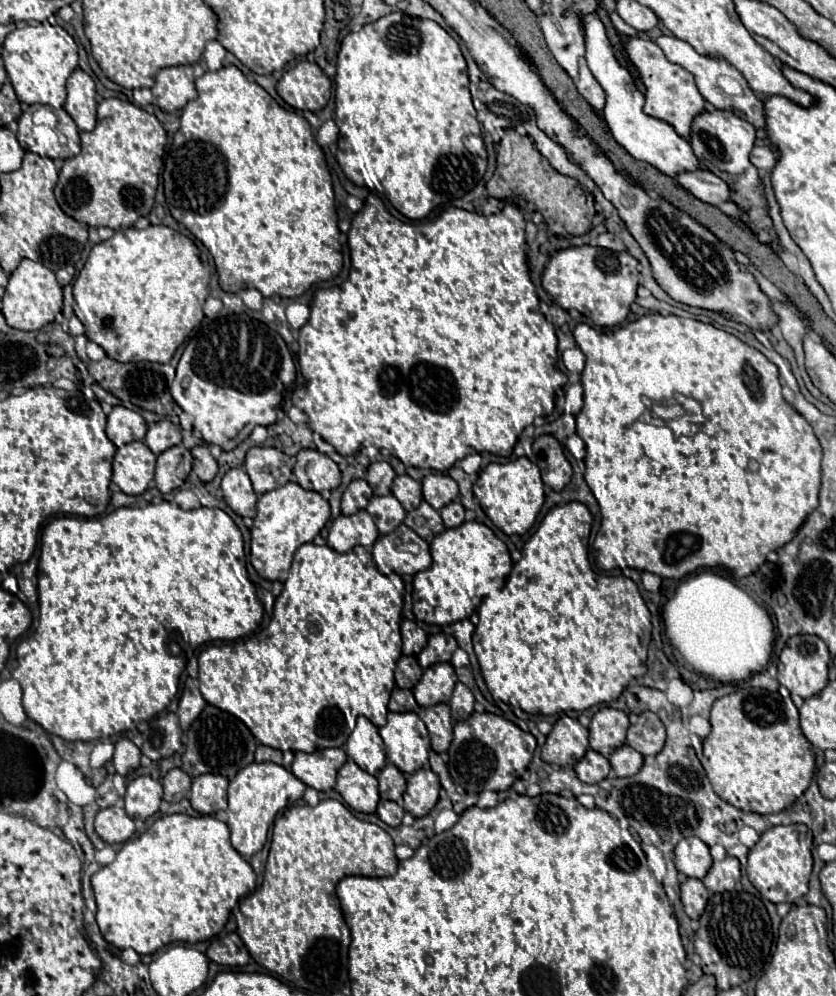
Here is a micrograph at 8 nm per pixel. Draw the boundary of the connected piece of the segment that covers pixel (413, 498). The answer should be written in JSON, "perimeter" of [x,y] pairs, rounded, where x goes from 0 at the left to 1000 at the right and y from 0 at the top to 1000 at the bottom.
{"perimeter":[[[475,477],[470,483],[470,497],[477,501],[477,505],[482,507],[484,513],[496,511],[504,503],[506,503],[506,495],[504,495],[504,485],[492,481],[489,477]]]}

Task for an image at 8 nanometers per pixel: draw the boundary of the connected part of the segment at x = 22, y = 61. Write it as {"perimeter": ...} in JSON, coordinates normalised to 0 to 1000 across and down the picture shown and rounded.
{"perimeter":[[[57,21],[35,23],[13,31],[6,37],[1,57],[6,61],[8,75],[16,83],[20,99],[39,105],[51,103],[66,109],[75,107],[78,103],[78,83],[80,77],[92,67],[92,43],[87,37],[71,25],[61,25]]]}

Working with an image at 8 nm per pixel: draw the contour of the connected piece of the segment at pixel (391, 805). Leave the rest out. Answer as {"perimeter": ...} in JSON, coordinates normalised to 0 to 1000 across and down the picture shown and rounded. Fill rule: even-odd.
{"perimeter":[[[456,802],[453,808],[451,808],[451,818],[458,826],[468,828],[468,830],[475,830],[480,828],[480,820],[484,818],[482,810],[475,808],[472,804],[463,804],[463,802]]]}

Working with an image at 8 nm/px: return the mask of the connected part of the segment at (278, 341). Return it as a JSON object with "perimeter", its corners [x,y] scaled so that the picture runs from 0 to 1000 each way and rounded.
{"perimeter":[[[288,314],[288,316],[245,320],[240,324],[240,328],[228,336],[214,360],[205,397],[209,405],[221,413],[214,418],[217,432],[230,432],[231,421],[231,429],[233,433],[240,435],[245,445],[262,447],[267,453],[276,453],[300,437],[305,427],[329,425],[331,421],[329,411],[339,401],[339,393],[346,391],[350,383],[353,383],[353,366],[339,338],[331,332],[322,330],[317,324],[310,324],[298,316]]]}

